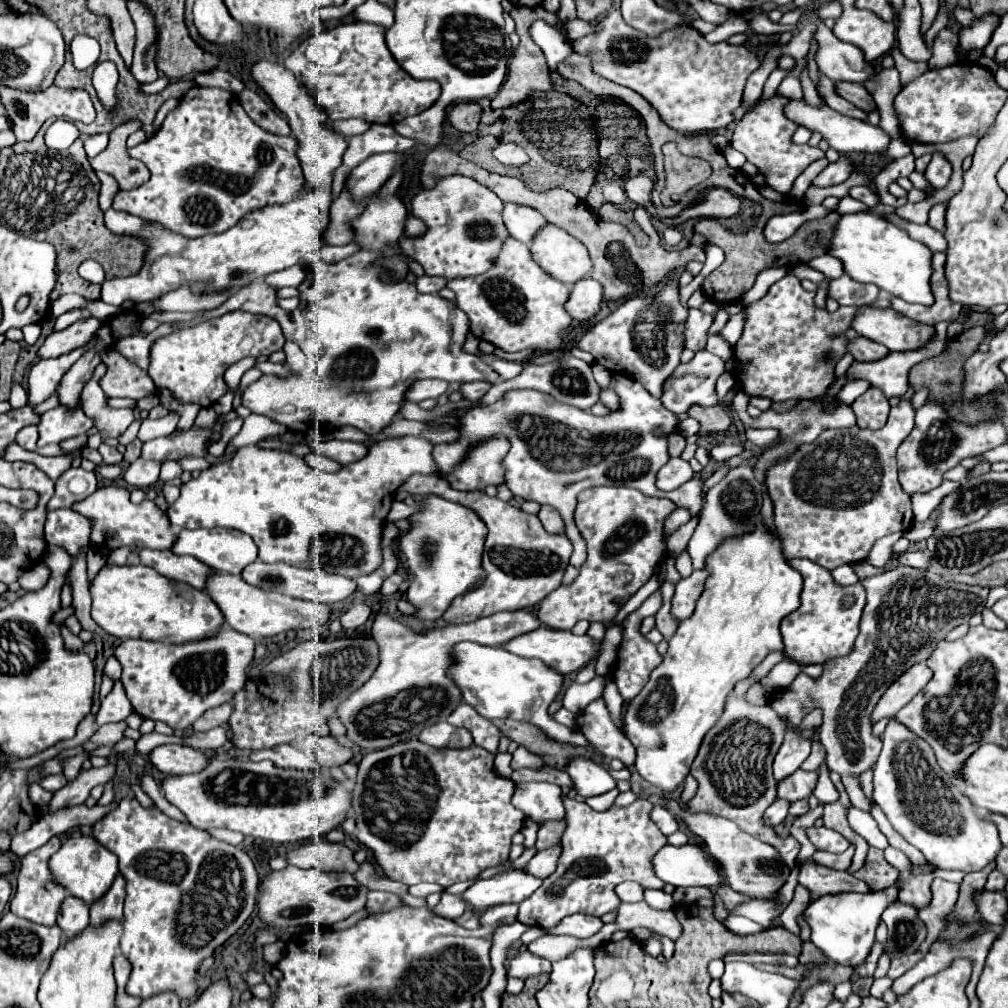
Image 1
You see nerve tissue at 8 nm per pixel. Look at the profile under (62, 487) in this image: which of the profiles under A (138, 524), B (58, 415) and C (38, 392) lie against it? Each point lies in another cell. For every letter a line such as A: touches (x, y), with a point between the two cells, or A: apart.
A: touches (79, 501)
B: apart
C: apart

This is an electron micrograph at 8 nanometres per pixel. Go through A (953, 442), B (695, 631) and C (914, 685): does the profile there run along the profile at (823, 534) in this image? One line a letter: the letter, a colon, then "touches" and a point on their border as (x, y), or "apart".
A: touches (896, 456)
B: touches (781, 547)
C: apart

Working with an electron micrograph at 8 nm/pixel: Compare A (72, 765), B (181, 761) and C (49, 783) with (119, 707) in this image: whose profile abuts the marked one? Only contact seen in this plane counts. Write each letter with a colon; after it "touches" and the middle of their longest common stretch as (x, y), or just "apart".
A: apart
B: apart
C: apart

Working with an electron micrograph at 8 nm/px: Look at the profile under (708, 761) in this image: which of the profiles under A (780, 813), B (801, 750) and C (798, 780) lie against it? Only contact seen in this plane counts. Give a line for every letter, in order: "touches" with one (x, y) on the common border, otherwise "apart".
A: touches (764, 814)
B: touches (776, 754)
C: touches (776, 788)

